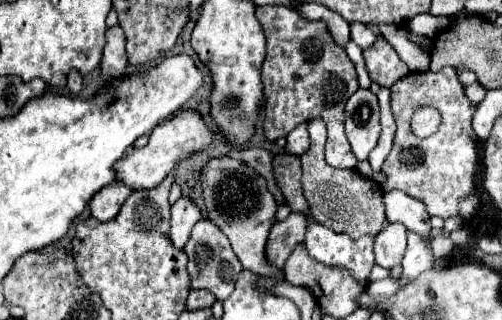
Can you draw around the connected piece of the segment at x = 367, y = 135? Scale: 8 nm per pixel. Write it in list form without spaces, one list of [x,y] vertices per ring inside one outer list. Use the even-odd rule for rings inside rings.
[[[357,89],[345,107],[345,131],[357,161],[365,161],[377,147],[381,135],[379,103],[369,89]]]

